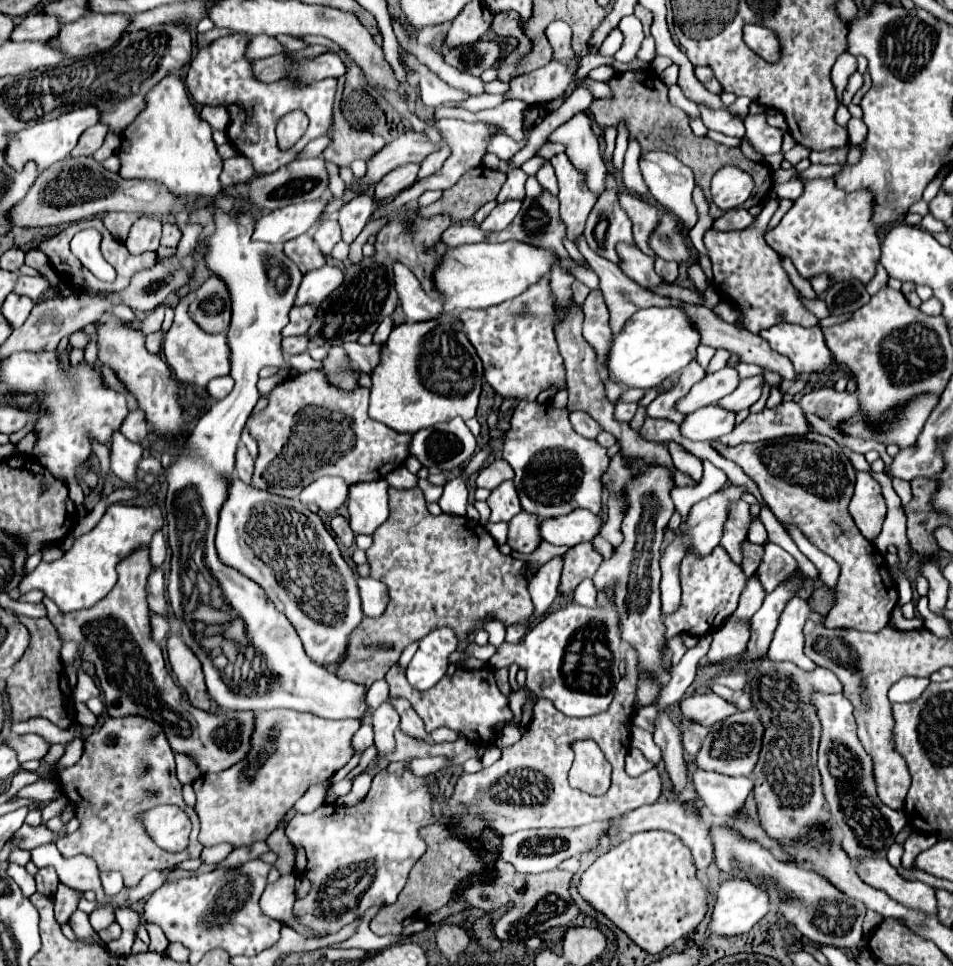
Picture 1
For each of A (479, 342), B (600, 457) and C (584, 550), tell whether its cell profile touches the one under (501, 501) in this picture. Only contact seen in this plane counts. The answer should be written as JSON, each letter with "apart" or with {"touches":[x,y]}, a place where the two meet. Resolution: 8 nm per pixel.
{"A":"apart","B":{"touches":[515,488]},"C":"apart"}

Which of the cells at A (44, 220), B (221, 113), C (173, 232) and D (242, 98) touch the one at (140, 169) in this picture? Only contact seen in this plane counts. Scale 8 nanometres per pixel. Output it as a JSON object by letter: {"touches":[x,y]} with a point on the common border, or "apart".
{"A":{"touches":[157,182]},"B":{"touches":[204,120]},"C":"apart","D":{"touches":[189,93]}}

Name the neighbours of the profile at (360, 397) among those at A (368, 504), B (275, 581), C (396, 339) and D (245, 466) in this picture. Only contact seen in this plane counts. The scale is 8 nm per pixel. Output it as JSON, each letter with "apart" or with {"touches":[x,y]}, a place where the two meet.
{"A":{"touches":[367,481]},"B":{"touches":[271,493]},"C":{"touches":[382,422]},"D":{"touches":[253,470]}}

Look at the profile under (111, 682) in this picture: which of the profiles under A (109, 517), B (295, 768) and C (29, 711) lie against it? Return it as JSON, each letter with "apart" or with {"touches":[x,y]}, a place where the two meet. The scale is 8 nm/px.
{"A":{"touches":[105,595]},"B":{"touches":[245,757]},"C":{"touches":[55,629]}}

